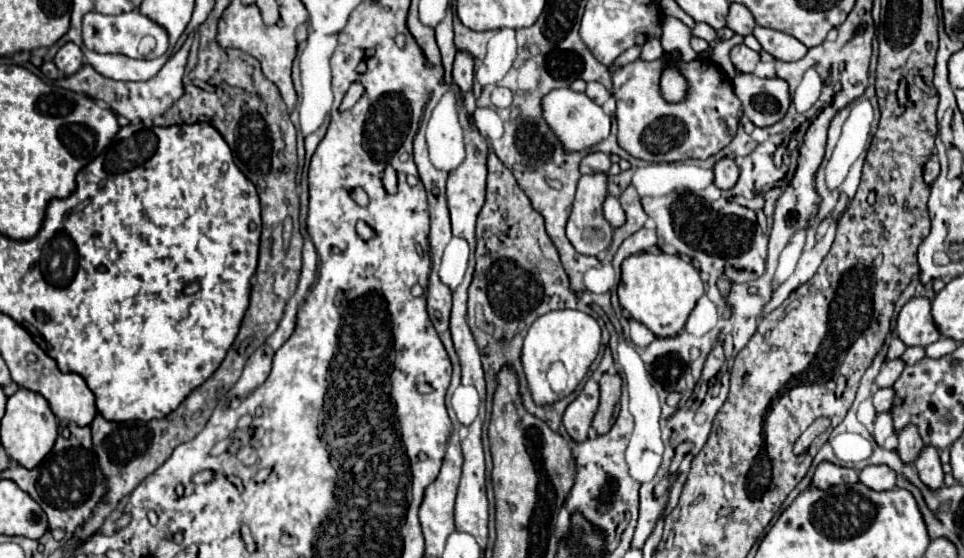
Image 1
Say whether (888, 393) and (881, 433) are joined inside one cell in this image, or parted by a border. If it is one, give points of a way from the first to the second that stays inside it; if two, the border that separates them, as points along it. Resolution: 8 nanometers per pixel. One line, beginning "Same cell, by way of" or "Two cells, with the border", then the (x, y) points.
Two cells, with the border (878, 413), (891, 411)

